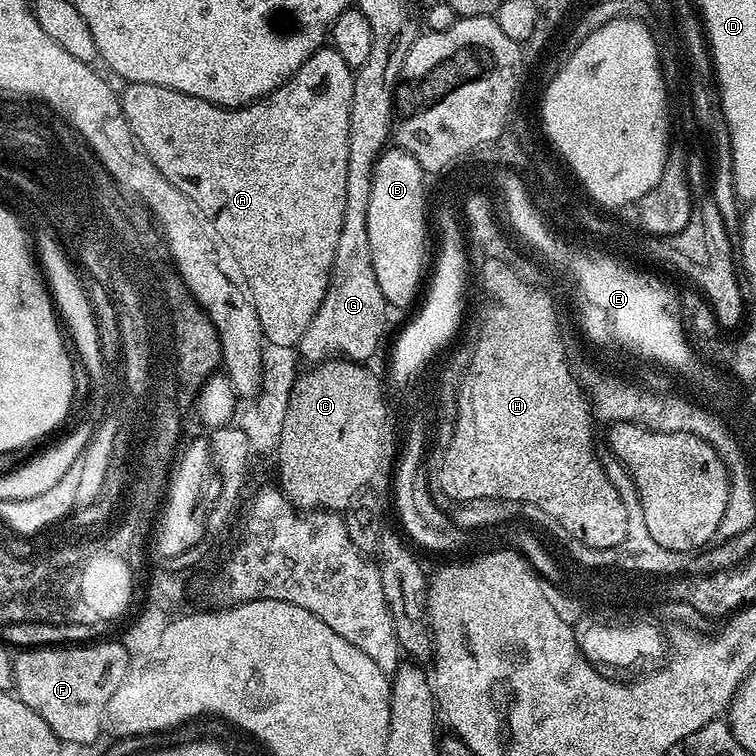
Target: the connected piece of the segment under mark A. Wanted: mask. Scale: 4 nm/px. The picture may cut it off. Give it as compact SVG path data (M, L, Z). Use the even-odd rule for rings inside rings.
M322 46L283 86L243 108L219 108L202 98L194 98L190 94L153 84L128 84L125 92L119 93L124 117L140 149L152 159L154 166L158 166L162 175L174 186L178 186L178 190L182 190L182 194L186 194L186 198L190 198L190 202L198 206L200 213L208 217L216 231L217 241L230 246L234 258L238 258L238 266L242 266L242 274L246 274L246 286L250 286L254 310L258 310L258 322L262 322L267 343L296 348L302 334L306 334L306 326L310 326L318 306L322 306L322 298L328 289L334 249L338 246L338 234L342 231L342 214L346 214L346 158L350 138L350 106L354 94L353 79L354 70L348 65L346 58L342 58L336 48Z

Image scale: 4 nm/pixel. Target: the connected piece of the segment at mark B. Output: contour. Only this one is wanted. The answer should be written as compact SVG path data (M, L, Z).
M399 146L389 147L376 160L370 186L370 206L366 214L366 226L370 230L370 258L374 258L378 287L393 309L408 308L417 303L416 291L424 276L426 205L423 176L417 167L409 152Z

